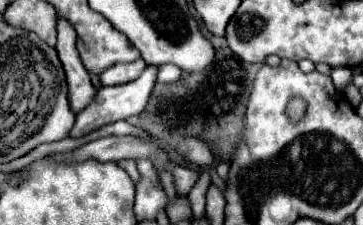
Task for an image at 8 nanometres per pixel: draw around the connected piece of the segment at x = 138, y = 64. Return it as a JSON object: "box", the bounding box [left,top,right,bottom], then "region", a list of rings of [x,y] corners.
{"box":[100,58,146,86],"region":[[[140,58],[136,62],[120,62],[110,66],[108,70],[104,70],[100,74],[100,84],[102,86],[116,86],[116,84],[126,84],[132,82],[134,78],[138,78],[142,74],[142,70],[146,68],[146,62]]]}

